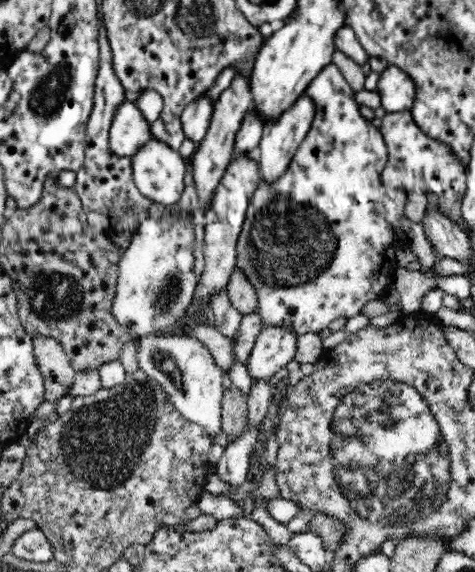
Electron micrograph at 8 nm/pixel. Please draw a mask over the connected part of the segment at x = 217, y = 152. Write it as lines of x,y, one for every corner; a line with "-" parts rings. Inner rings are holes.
245,75
235,76
231,86
227,87
217,98
213,105
213,117
207,131
207,135
197,144
192,159
193,179
196,187
198,200
202,203
204,212
210,208
210,199
213,197
215,188
224,176
227,166
232,161
234,153
234,141
245,115
254,107
254,98
250,88
250,79

